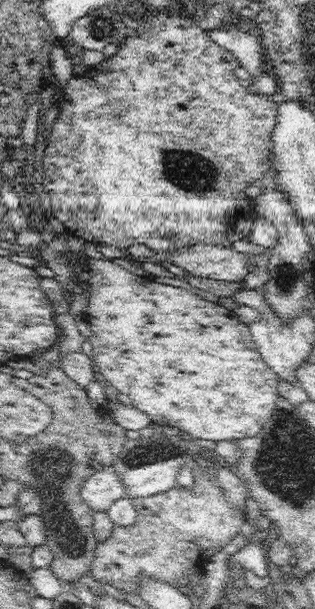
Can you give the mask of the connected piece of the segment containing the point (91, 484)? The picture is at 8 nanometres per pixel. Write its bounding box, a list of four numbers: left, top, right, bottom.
[81,465,125,512]

